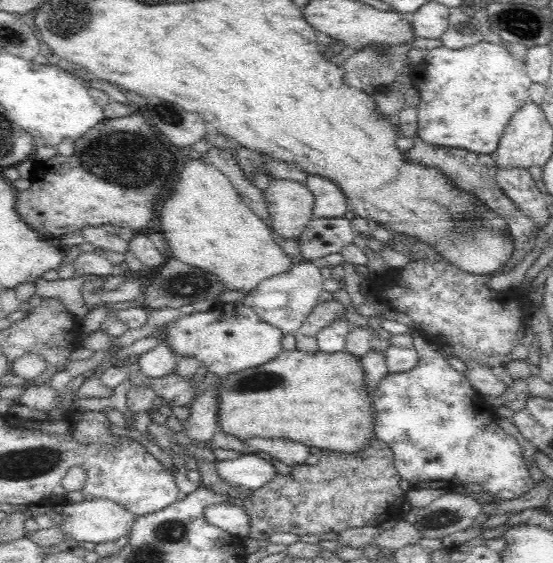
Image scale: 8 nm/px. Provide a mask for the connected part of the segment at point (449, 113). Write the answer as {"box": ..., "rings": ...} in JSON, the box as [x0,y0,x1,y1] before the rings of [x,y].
{"box":[413,40,532,154],"rings":[[[485,40],[461,49],[435,47],[426,49],[424,58],[413,69],[413,88],[419,90],[417,136],[428,145],[467,149],[472,153],[493,154],[509,120],[528,101],[532,81],[526,74],[524,61],[515,58],[501,41]]]}

